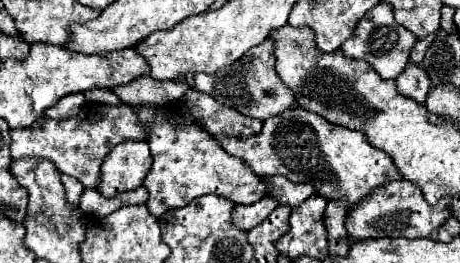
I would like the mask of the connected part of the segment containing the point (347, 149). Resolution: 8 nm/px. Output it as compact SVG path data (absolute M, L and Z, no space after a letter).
M293 106L263 122L263 130L245 140L231 136L213 136L219 146L231 156L243 158L257 174L283 174L291 182L311 182L319 196L327 200L347 200L349 206L365 198L373 188L391 180L401 180L391 156L379 148L369 146L365 134L335 126L299 106Z

